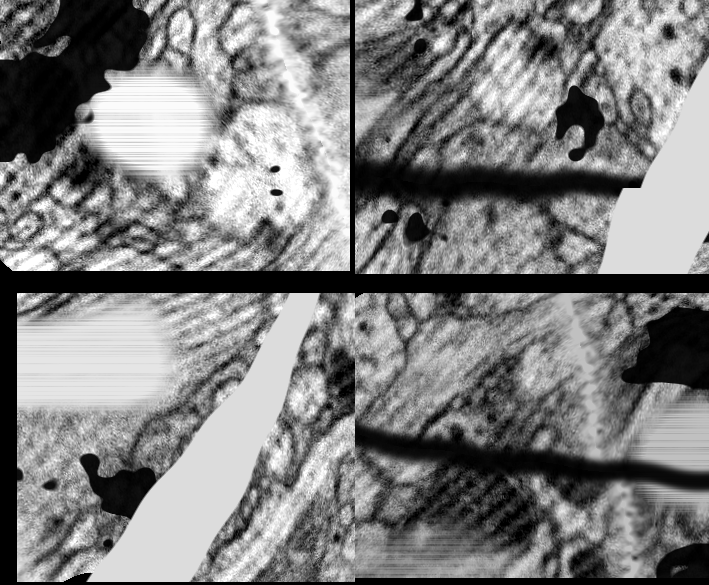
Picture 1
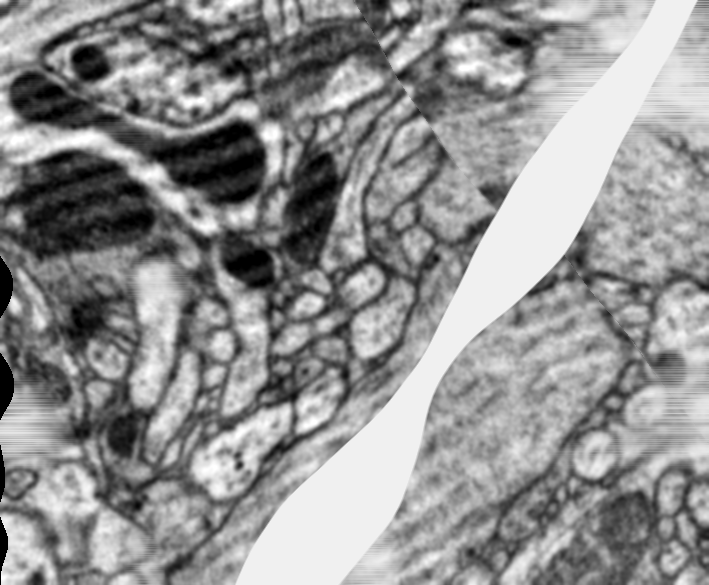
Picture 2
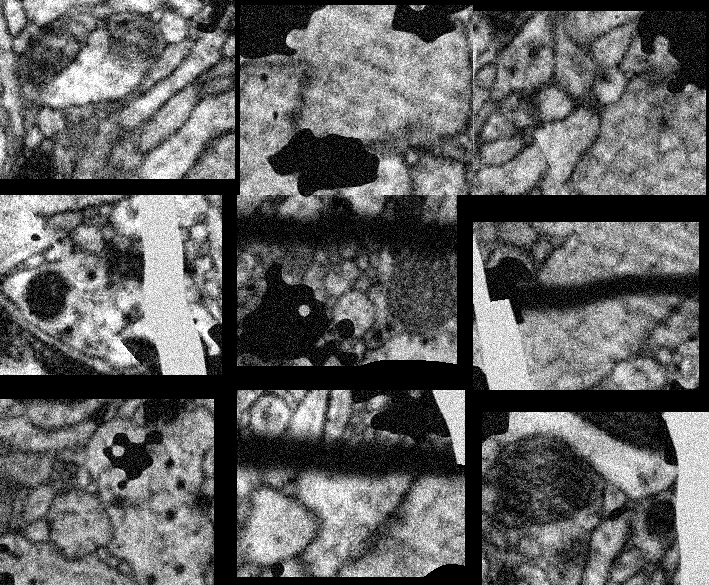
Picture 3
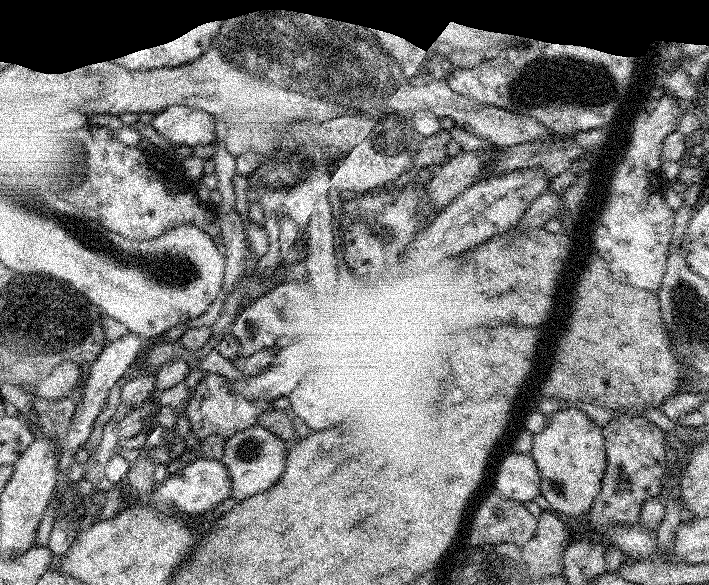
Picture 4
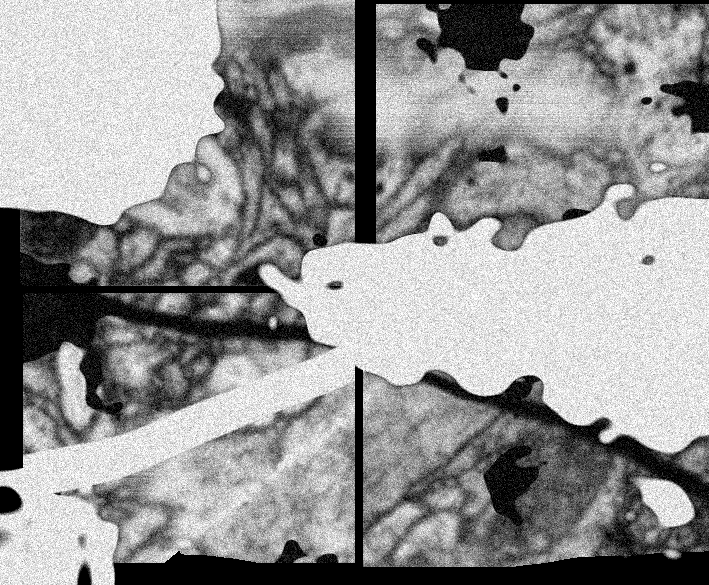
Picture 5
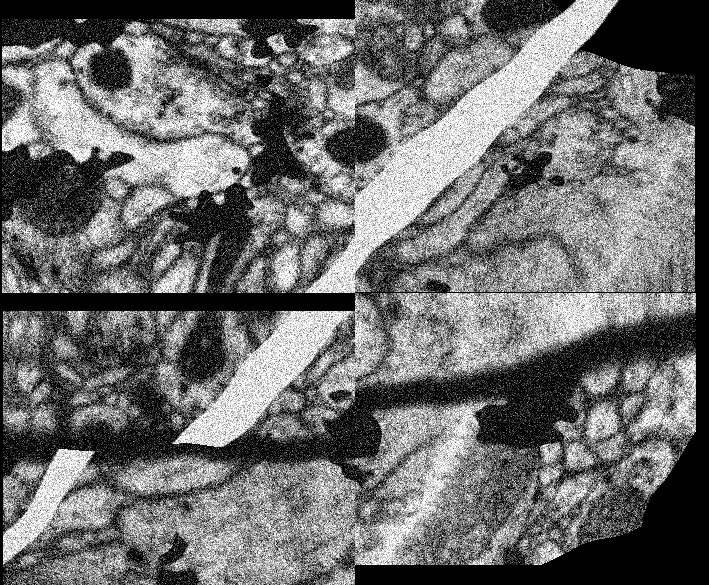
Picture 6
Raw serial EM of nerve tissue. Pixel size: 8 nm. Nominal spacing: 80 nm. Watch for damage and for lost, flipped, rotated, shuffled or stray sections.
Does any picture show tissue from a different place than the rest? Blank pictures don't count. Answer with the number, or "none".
none

